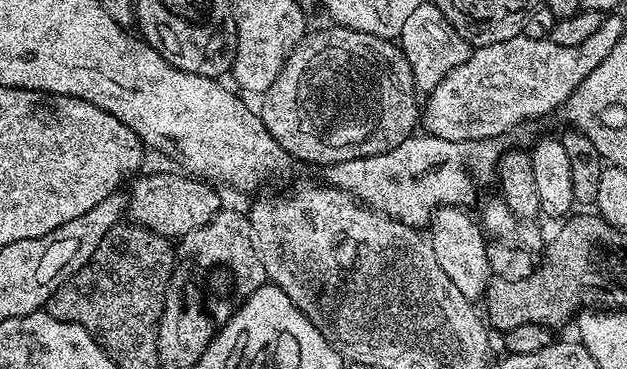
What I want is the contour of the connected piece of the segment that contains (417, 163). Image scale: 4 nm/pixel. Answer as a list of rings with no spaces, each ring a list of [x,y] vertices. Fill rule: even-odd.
[[[411,135],[407,141],[400,143],[400,147],[392,147],[392,151],[384,151],[380,155],[337,161],[335,165],[325,166],[325,184],[333,185],[334,188],[352,195],[363,205],[378,209],[400,223],[426,227],[431,224],[435,211],[443,205],[469,206],[469,201],[474,197],[474,183],[470,180],[469,167],[482,177],[493,178],[504,152],[504,145],[501,145],[503,142],[496,137],[489,137],[483,141],[449,141],[429,135],[418,136]]]

